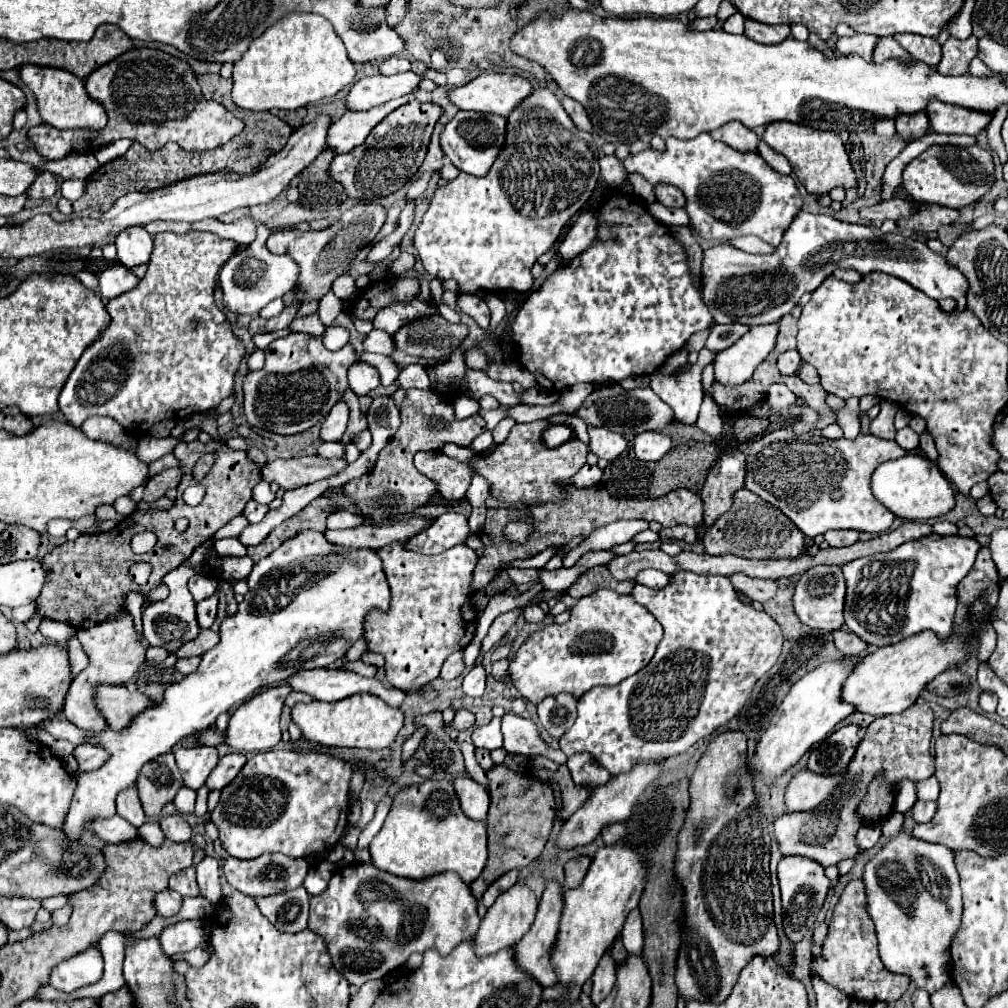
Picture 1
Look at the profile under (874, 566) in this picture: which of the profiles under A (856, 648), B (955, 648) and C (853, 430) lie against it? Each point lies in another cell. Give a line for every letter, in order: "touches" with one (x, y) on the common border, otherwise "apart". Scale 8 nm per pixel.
A: touches (857, 636)
B: touches (916, 634)
C: apart

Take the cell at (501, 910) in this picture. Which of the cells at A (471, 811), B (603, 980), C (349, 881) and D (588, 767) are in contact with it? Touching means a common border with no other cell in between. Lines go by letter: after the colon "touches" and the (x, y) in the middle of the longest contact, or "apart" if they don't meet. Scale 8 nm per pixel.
A: apart
B: apart
C: touches (477, 930)
D: apart

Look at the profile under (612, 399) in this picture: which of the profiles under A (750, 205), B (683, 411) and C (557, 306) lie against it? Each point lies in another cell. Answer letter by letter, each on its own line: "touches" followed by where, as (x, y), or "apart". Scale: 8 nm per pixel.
A: apart
B: touches (663, 400)
C: touches (608, 384)

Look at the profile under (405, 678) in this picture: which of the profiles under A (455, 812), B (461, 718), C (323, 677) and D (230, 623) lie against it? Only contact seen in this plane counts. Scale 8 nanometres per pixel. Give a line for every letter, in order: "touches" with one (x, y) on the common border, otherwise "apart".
A: apart
B: apart
C: touches (400, 689)
D: touches (389, 590)

